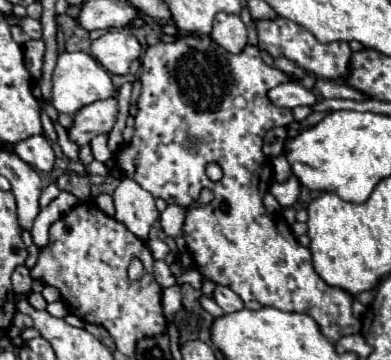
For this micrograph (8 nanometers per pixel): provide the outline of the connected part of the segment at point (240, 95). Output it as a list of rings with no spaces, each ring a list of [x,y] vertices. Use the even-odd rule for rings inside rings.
[[[187,35],[171,43],[157,43],[145,51],[141,63],[143,89],[137,101],[133,145],[127,143],[119,149],[117,167],[155,199],[171,197],[175,205],[187,209],[183,235],[187,237],[187,249],[197,271],[217,285],[231,287],[243,299],[247,309],[275,307],[281,311],[311,315],[331,343],[337,343],[345,335],[359,333],[361,321],[355,319],[351,311],[353,295],[343,289],[329,287],[315,273],[311,265],[311,251],[297,243],[285,221],[275,221],[275,215],[267,215],[267,209],[263,207],[263,195],[273,183],[271,161],[267,161],[261,151],[263,137],[269,129],[277,125],[291,125],[295,121],[291,109],[275,107],[267,99],[267,91],[279,83],[293,81],[295,77],[279,71],[277,67],[265,65],[259,49],[253,45],[247,45],[241,53],[233,55],[223,51],[223,47],[219,47],[209,35]],[[209,161],[219,163],[223,169],[223,179],[217,183],[205,175],[205,165]],[[203,187],[209,187],[215,193],[215,199],[205,207],[193,209],[191,205]]]

